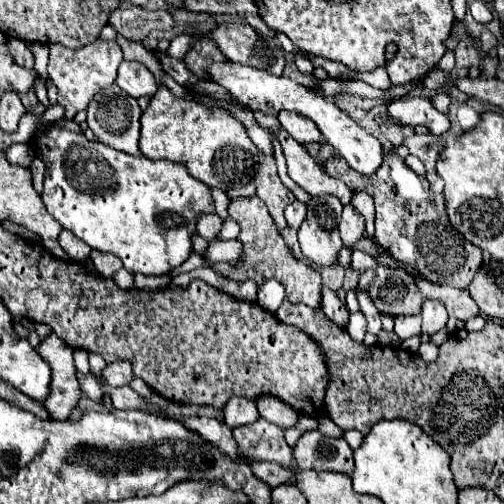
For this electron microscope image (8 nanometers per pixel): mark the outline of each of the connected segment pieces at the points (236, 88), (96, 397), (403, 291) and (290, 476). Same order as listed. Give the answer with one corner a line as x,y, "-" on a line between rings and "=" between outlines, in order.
234,61
212,63
212,65
208,65
206,73
208,73
208,79
212,83
224,87
230,93
232,101
242,103
242,105
246,105
252,111
262,111
262,113
272,115
272,113
280,113
282,109
286,109
286,111
294,111
294,113
300,113
300,115
312,119
316,123
316,127
320,129
320,133
324,135
324,139
336,149
336,153
340,157
346,159
346,163
354,171
370,177
382,165
384,151
382,151
380,141
376,137
372,137
370,133
366,133
346,113
342,113
334,105
334,101
328,101
326,97
316,95
310,87
304,87
304,85
292,81
292,79
276,77
276,75
272,75
268,71
262,71
262,69
256,69
256,67
248,67
248,65
242,65
242,63
234,63
=
78,371
76,377
78,377
78,383
80,383
80,387
82,387
82,393
84,393
86,397
90,397
92,401
100,401
102,393
100,393
100,385
96,385
94,375
90,377
90,375
84,375
84,373
=
380,265
360,275
358,287
368,293
376,309
384,315
418,315
422,311
422,295
414,285
414,277
404,269
=
250,463
256,477
260,477
270,487
282,483
294,483
294,471
276,463

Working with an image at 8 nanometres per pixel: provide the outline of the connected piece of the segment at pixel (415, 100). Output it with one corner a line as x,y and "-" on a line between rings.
420,95
420,97
406,97
398,99
388,105
388,115
398,121
400,125
406,127
416,127
424,125
430,129
434,135
444,135
450,129
448,117
442,115
430,101
430,97

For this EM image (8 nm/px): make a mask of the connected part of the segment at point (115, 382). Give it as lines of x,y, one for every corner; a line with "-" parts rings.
116,361
110,363
104,371
102,377
108,381
108,385
112,387
124,387
130,385
130,381
134,379
134,371
132,371
132,363
128,361

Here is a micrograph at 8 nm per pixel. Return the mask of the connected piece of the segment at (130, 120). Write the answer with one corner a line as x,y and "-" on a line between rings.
116,83
110,85
108,89
102,89
100,93
94,95
88,107
88,127
94,131
98,141
104,145
130,153
130,155
140,155
138,149
138,137
140,137
140,115
142,109
134,97
124,93

